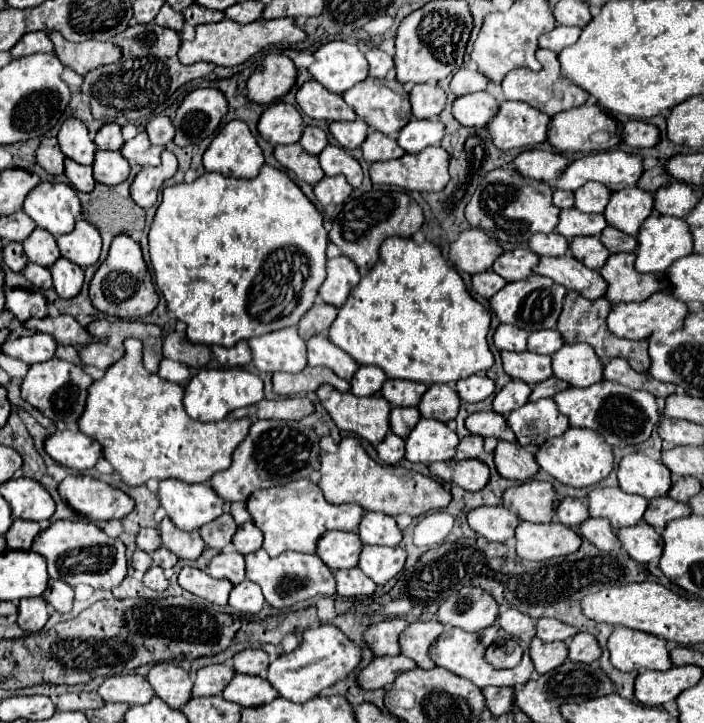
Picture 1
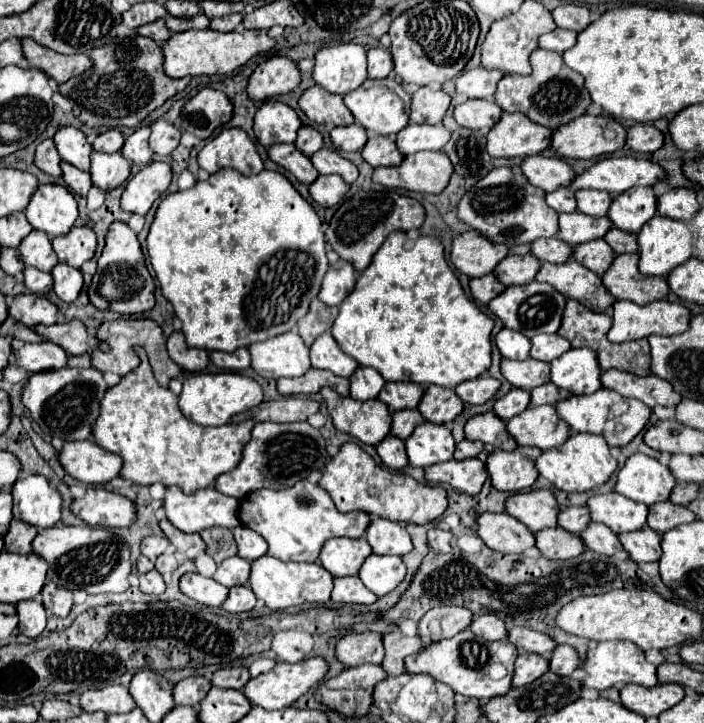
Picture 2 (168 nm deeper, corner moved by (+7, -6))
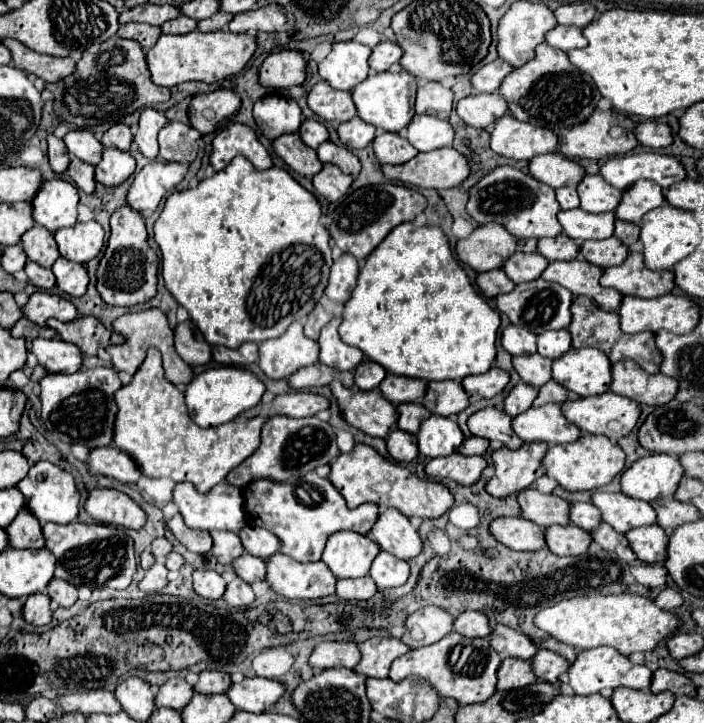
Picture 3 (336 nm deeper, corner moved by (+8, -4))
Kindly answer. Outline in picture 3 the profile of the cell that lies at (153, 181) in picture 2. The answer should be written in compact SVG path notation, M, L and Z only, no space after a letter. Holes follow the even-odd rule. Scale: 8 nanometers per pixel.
M152 161L134 177L126 195L126 203L142 217L150 217L156 211L160 199L172 191L184 175L186 169L180 163Z

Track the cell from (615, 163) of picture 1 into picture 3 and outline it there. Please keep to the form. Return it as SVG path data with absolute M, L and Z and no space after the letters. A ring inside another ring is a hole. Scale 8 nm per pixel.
M636 153L608 159L600 167L600 175L610 181L616 189L626 189L638 179L650 179L660 187L668 189L670 185L682 181L686 177L684 167L670 155L658 153Z

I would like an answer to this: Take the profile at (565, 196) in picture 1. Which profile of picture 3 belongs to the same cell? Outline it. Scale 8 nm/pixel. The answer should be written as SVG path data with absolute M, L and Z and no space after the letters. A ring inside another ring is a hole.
M558 187L556 189L556 199L558 199L562 209L576 209L576 207L580 207L576 187Z

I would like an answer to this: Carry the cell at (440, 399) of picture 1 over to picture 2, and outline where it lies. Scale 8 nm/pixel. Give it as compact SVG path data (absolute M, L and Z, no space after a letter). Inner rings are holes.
M429 385L417 409L431 423L447 423L463 411L463 401L455 395L453 389Z

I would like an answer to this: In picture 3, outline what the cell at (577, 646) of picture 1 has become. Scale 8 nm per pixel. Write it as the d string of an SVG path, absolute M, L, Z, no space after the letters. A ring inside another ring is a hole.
M540 649L532 659L532 667L534 667L536 677L542 677L542 679L554 683L570 665L562 655L548 651L548 649Z

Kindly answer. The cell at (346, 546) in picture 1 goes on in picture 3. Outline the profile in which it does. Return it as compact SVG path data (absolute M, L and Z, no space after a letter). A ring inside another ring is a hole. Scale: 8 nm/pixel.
M352 531L334 533L322 553L322 561L338 579L364 577L380 547L372 539Z

